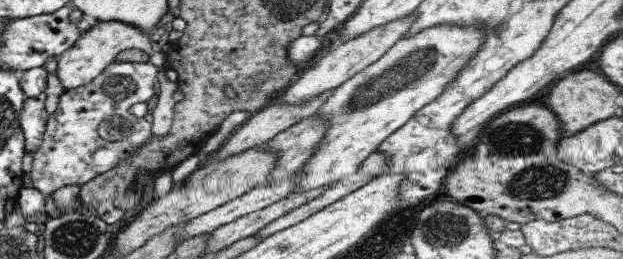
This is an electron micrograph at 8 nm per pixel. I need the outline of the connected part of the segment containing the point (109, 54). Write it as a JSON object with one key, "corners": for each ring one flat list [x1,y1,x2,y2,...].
{"corners":[[112,20,110,22,98,22,98,24,83,32,76,44,59,56,55,72,65,90,72,90,92,82,96,76,102,74,103,69,117,60,119,52,129,48,138,48,146,52,149,56,148,61,155,66,163,66,166,61,163,51,156,52,152,49,148,32,138,30,135,26,130,26,125,22]]}

